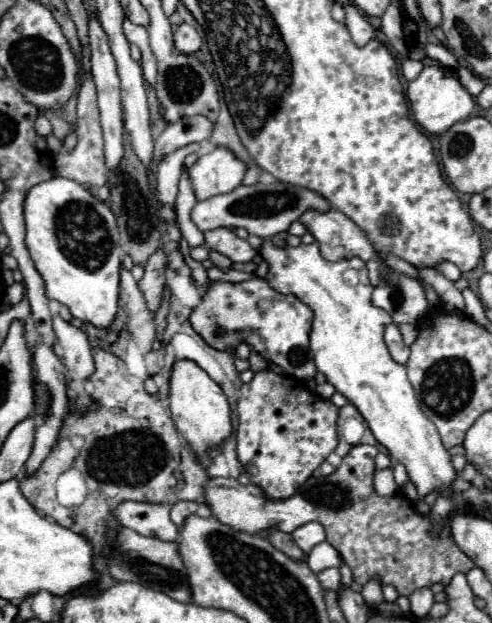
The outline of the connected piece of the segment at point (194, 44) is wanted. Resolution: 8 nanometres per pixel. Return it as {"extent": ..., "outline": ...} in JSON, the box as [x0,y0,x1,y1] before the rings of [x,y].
{"extent":[173,23,201,53],"outline":[[[181,23],[177,27],[177,31],[173,33],[173,41],[177,51],[181,53],[195,53],[201,47],[201,35],[195,27],[191,27],[189,23]]]}

